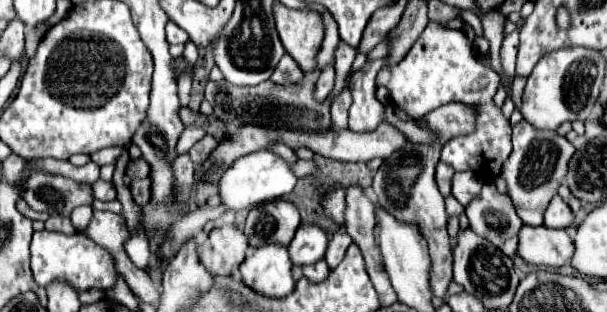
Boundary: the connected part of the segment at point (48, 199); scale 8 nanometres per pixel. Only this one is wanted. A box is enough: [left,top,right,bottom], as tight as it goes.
[24,171,94,217]

